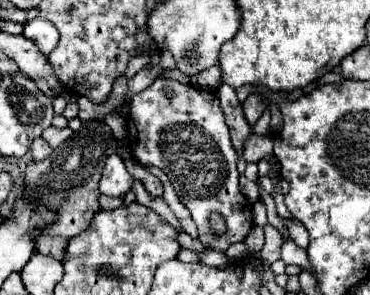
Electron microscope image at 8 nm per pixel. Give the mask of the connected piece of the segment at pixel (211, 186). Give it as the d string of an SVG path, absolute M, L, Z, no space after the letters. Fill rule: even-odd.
M159 77L131 99L127 131L133 157L141 165L155 165L167 173L175 193L179 193L181 203L191 211L191 217L199 229L199 239L205 247L225 251L231 243L247 237L249 229L253 227L253 205L239 191L237 153L233 151L229 127L225 123L217 93ZM165 89L171 89L173 95L169 97ZM209 211L219 211L225 217L229 225L225 235L211 235L207 223Z

